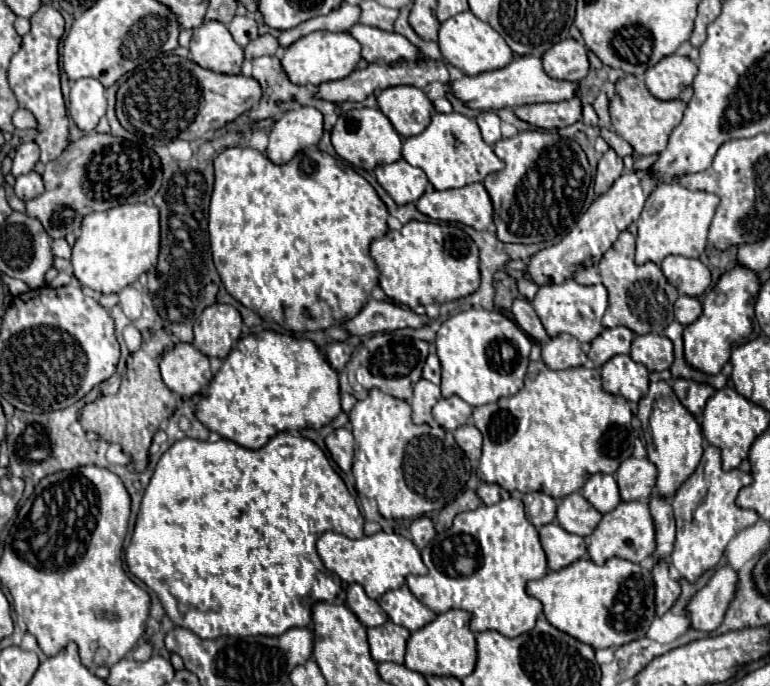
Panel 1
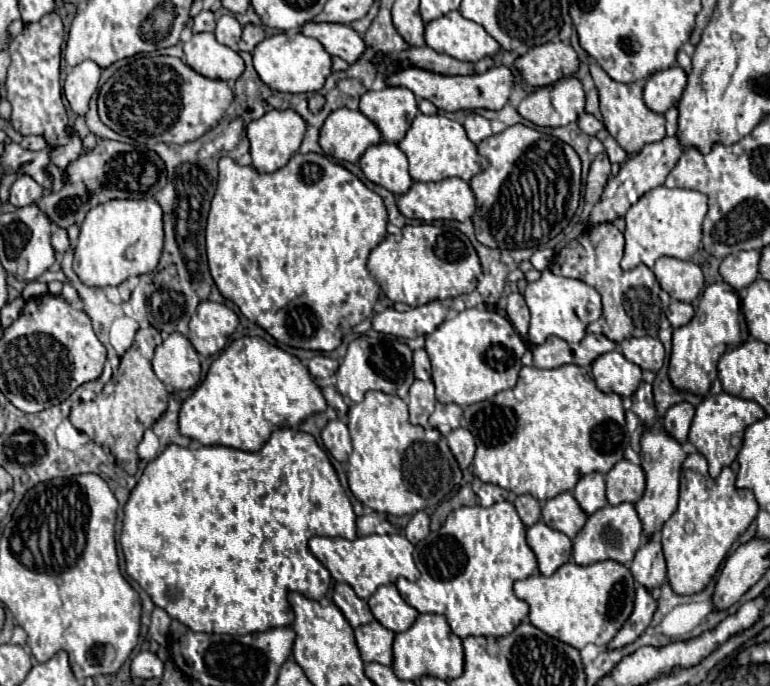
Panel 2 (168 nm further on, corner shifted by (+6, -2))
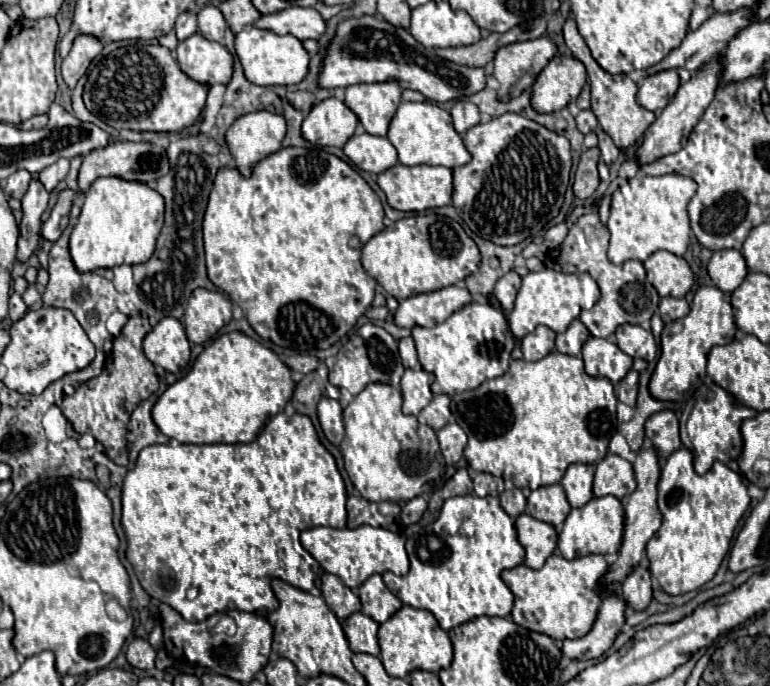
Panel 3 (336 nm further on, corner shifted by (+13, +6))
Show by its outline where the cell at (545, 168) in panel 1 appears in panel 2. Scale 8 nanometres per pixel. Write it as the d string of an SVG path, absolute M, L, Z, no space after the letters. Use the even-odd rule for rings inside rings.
M515 124L485 138L477 150L489 162L489 168L469 182L479 208L477 216L481 216L481 220L473 220L481 244L499 250L539 248L571 222L579 206L581 160L569 144Z

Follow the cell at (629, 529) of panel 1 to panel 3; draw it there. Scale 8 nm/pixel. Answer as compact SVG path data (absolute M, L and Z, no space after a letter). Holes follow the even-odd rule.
M604 496L604 498L592 498L582 508L574 508L558 536L558 550L566 560L574 560L586 554L614 554L620 550L624 528L624 508L622 502L616 496Z

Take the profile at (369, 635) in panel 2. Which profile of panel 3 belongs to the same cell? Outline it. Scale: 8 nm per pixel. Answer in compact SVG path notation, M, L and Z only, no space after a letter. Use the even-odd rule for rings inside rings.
M356 612L354 616L348 616L342 622L342 628L352 652L366 652L372 656L380 656L378 622L374 622L370 616Z

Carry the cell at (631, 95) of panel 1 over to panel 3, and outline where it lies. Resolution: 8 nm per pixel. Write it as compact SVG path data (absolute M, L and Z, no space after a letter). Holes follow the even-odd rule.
M568 18L564 24L564 40L566 40L566 46L572 50L572 54L586 66L586 72L590 78L590 88L592 88L592 112L596 114L602 130L614 140L614 144L618 148L630 148L632 144L636 144L642 138L646 128L656 120L656 114L638 104L638 100L636 100L638 86L628 76L624 76L624 74L614 76L614 74L604 72L598 66L598 62L592 58L592 54L586 46L586 42L578 34L576 22L572 18Z

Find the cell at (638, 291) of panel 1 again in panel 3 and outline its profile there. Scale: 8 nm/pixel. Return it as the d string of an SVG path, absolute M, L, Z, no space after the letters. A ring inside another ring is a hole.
M590 212L580 216L568 230L564 242L560 244L560 256L558 264L562 272L588 272L600 286L600 300L594 304L592 312L584 312L580 320L588 326L592 336L598 338L608 338L610 334L616 332L618 326L622 324L646 324L650 322L654 308L652 308L652 284L646 278L646 270L642 262L638 260L628 260L622 266L616 266L608 260L606 250L610 242L610 232L608 228L600 222L598 212Z

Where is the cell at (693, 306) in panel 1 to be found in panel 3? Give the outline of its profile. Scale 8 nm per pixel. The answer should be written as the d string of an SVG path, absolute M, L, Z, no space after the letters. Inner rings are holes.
M666 296L660 300L660 316L664 320L664 324L670 324L682 316L686 316L686 312L690 310L688 302L684 298L672 298Z

